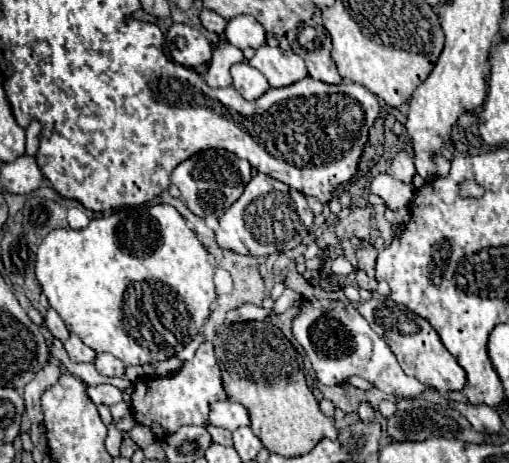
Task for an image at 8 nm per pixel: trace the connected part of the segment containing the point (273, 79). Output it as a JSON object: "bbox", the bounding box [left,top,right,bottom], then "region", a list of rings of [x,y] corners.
{"bbox":[248,44,308,88],"region":[[[268,44],[260,46],[254,58],[248,60],[248,64],[266,76],[270,88],[290,86],[308,76],[304,60],[292,52],[284,54],[278,46],[276,48]]]}

